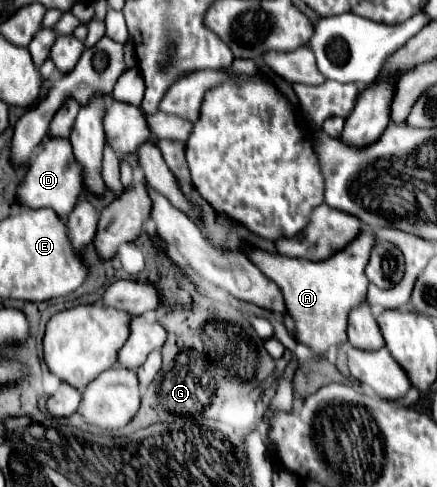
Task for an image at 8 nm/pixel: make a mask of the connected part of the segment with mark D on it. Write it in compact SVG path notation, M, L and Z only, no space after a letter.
M47 137L43 151L31 161L23 183L17 189L17 197L27 207L51 207L57 215L65 217L73 211L81 195L81 165L73 157L73 147L69 139Z

